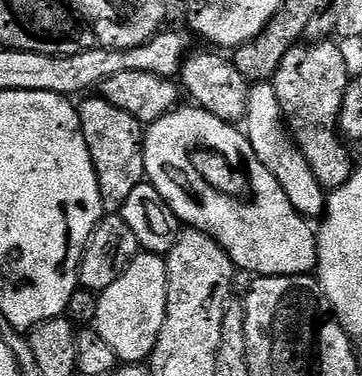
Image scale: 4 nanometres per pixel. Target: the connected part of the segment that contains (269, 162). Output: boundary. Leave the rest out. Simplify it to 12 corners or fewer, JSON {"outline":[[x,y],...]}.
{"outline":[[273,83],[251,85],[244,133],[303,217],[328,197],[290,137]]}

